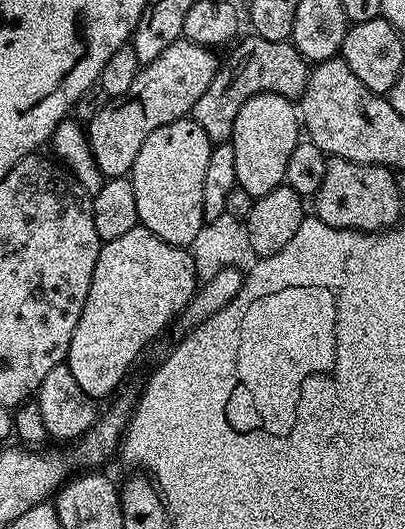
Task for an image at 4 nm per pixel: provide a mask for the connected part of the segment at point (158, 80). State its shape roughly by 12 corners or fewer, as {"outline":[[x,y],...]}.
{"outline":[[178,39],[86,124],[97,169],[130,176],[161,125],[188,118],[216,52]]}

